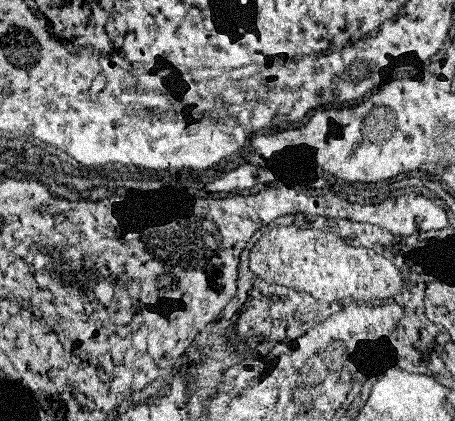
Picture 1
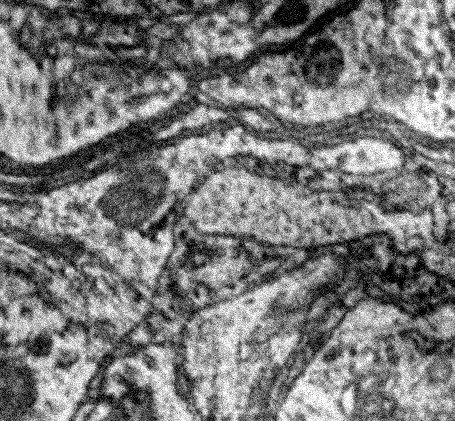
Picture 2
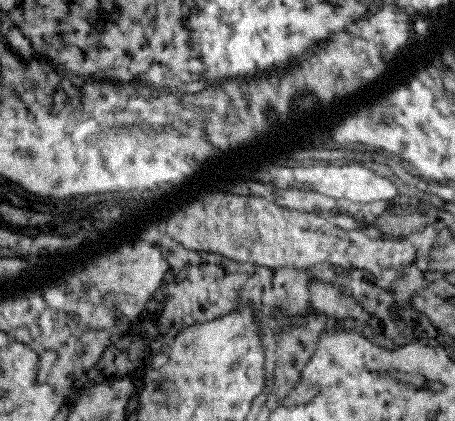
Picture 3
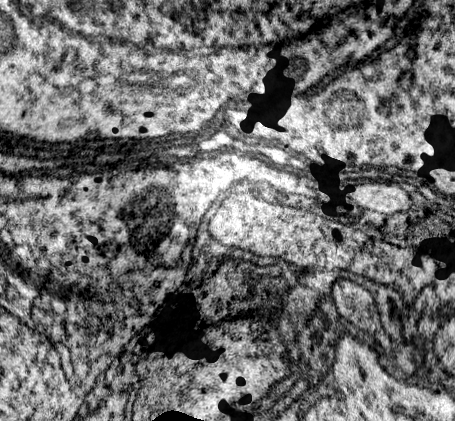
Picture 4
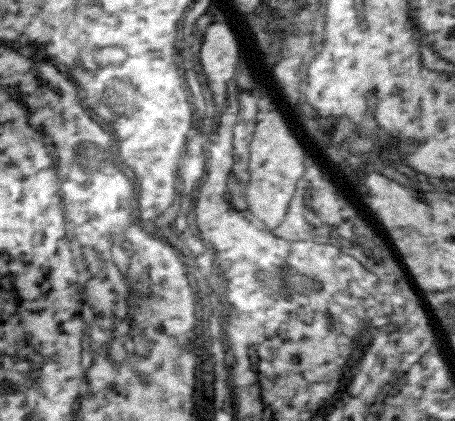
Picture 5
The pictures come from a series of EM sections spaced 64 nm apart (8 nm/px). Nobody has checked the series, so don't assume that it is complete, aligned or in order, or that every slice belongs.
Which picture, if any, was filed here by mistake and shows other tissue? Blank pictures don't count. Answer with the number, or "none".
none

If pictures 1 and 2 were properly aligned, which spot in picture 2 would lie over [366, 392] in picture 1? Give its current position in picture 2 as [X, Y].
[326, 336]

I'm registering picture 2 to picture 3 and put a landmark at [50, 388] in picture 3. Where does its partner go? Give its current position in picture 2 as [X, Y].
[85, 362]

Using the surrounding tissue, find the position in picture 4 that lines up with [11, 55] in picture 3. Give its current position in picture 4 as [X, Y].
[24, 15]

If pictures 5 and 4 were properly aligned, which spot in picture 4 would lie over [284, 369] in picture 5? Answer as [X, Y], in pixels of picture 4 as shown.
[43, 222]

